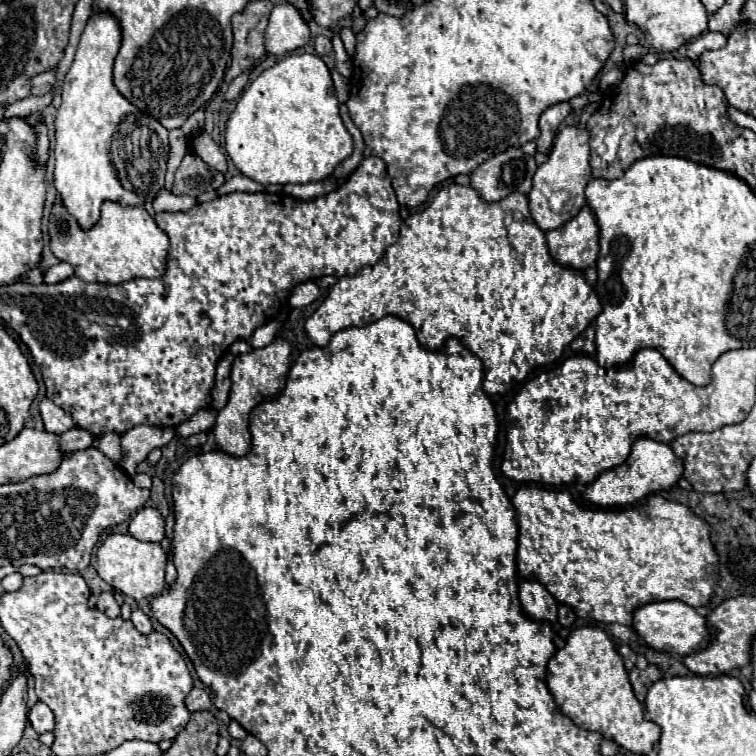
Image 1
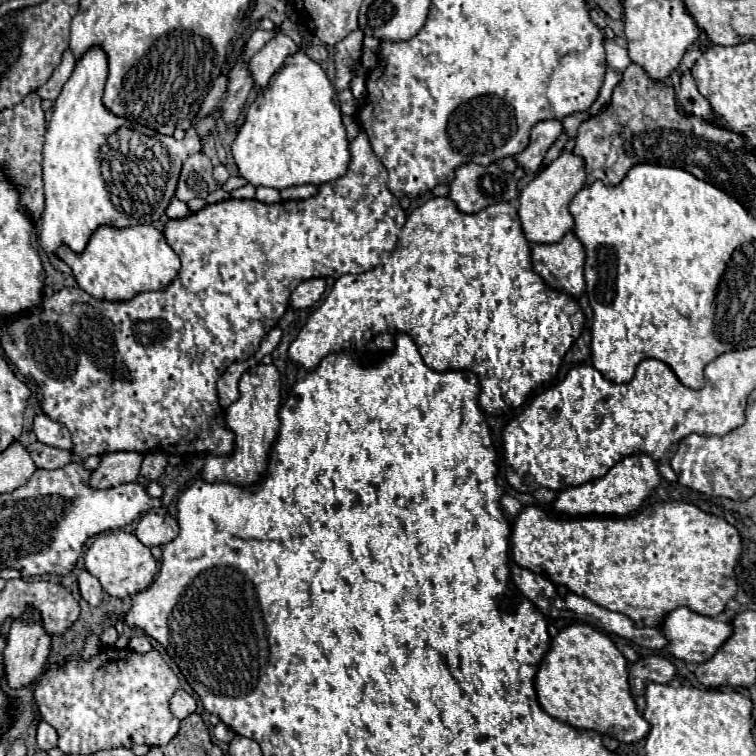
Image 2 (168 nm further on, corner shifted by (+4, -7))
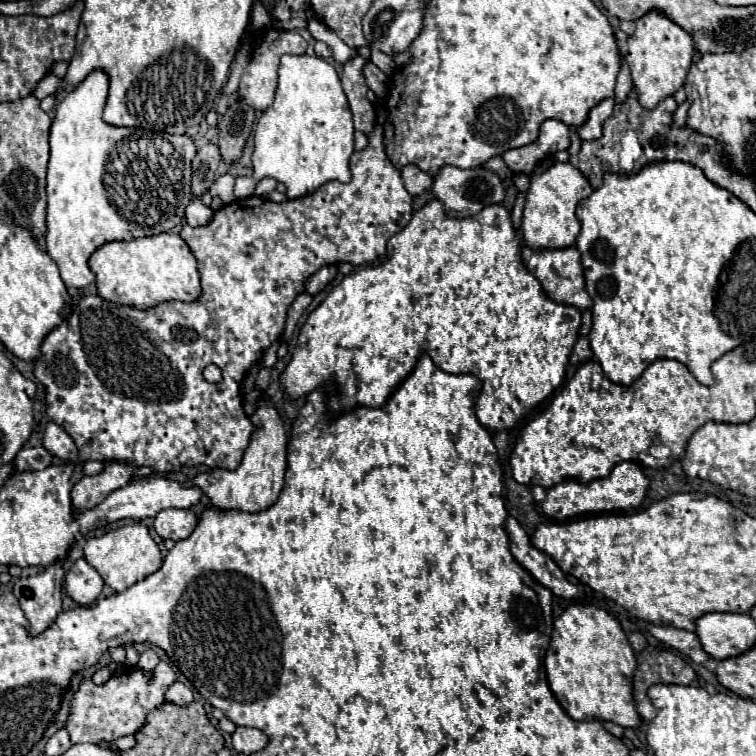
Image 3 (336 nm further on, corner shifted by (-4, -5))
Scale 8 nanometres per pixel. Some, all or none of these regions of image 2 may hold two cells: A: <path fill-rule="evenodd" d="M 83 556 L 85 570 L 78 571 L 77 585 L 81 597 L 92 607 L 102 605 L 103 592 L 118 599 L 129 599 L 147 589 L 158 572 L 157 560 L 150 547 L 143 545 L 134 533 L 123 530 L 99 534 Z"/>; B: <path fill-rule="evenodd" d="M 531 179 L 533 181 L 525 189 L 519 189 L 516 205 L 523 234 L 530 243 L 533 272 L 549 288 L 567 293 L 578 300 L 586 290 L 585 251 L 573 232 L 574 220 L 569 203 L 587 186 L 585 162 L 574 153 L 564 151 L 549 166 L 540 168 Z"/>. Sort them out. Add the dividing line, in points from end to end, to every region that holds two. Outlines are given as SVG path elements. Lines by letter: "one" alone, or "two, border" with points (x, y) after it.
A: two, border (85, 570), (88, 570), (98, 580), (103, 591)
B: two, border (572, 232), (567, 232), (556, 242), (530, 244)

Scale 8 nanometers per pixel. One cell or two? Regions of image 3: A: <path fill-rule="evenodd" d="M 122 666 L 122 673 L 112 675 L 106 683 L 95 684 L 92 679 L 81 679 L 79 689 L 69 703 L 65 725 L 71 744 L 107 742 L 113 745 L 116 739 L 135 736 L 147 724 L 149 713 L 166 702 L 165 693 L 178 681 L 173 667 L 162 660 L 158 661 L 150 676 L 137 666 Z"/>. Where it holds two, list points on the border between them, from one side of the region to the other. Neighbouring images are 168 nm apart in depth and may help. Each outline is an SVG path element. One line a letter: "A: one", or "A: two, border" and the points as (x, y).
A: one

